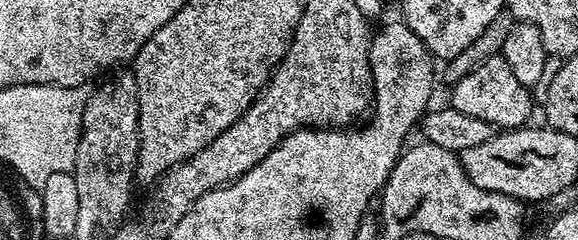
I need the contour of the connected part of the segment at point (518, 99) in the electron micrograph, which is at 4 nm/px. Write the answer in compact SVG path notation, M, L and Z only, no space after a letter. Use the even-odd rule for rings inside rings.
M501 54L484 61L477 69L471 70L465 77L451 87L453 99L451 106L459 109L459 113L468 113L471 117L479 117L479 121L487 121L495 129L512 129L514 127L524 127L530 122L533 115L534 96L530 88L523 85L523 81L515 78L515 73L511 73L511 68L507 66L507 61Z

